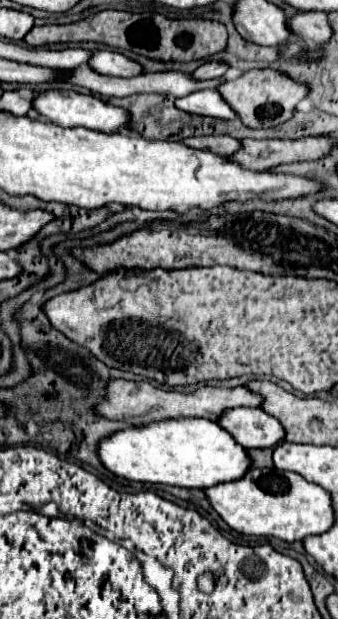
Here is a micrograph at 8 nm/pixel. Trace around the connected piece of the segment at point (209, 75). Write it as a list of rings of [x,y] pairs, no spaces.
[[[207,61],[195,69],[193,77],[195,79],[215,79],[215,77],[221,77],[227,69],[229,69],[229,65],[223,61]]]

